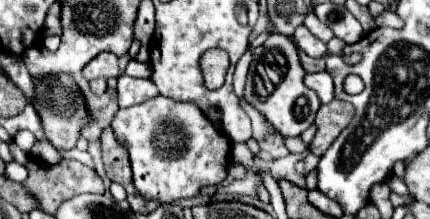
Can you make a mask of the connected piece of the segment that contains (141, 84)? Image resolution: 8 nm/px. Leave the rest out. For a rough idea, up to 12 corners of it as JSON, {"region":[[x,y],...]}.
{"region":[[118,77],[118,103],[132,107],[156,97],[152,79]]}

